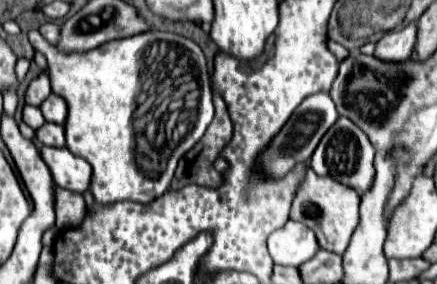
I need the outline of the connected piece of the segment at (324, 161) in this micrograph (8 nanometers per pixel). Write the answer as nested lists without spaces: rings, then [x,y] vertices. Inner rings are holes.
[[[338,117],[338,121],[326,131],[322,141],[318,143],[310,165],[318,175],[330,175],[336,181],[352,187],[354,191],[364,193],[368,191],[368,185],[372,185],[374,179],[374,153],[376,151],[364,131],[360,131],[360,127],[356,127],[348,117]]]

